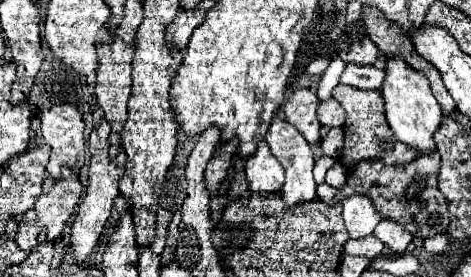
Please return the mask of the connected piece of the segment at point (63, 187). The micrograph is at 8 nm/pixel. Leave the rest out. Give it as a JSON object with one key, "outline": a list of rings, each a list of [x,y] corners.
{"outline":[[[63,166],[61,170],[60,180],[54,182],[54,186],[50,188],[50,192],[46,194],[40,194],[34,208],[28,210],[22,220],[18,222],[18,234],[16,234],[16,244],[22,248],[22,250],[32,250],[36,248],[36,239],[38,246],[38,236],[42,234],[54,234],[54,240],[60,236],[60,232],[64,230],[64,224],[70,220],[72,212],[74,212],[74,206],[76,202],[80,200],[80,192],[82,192],[82,186],[80,180],[76,174],[67,166]]]}

